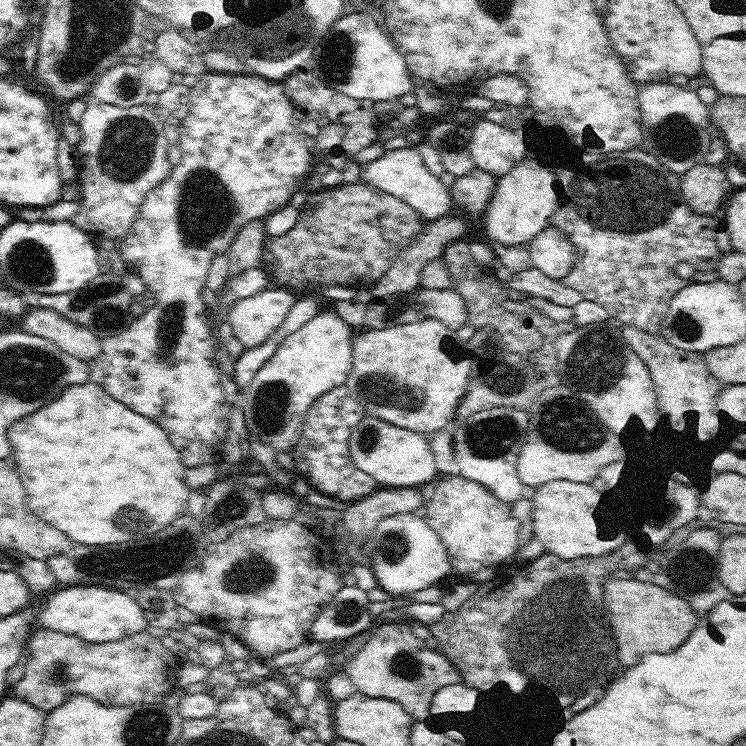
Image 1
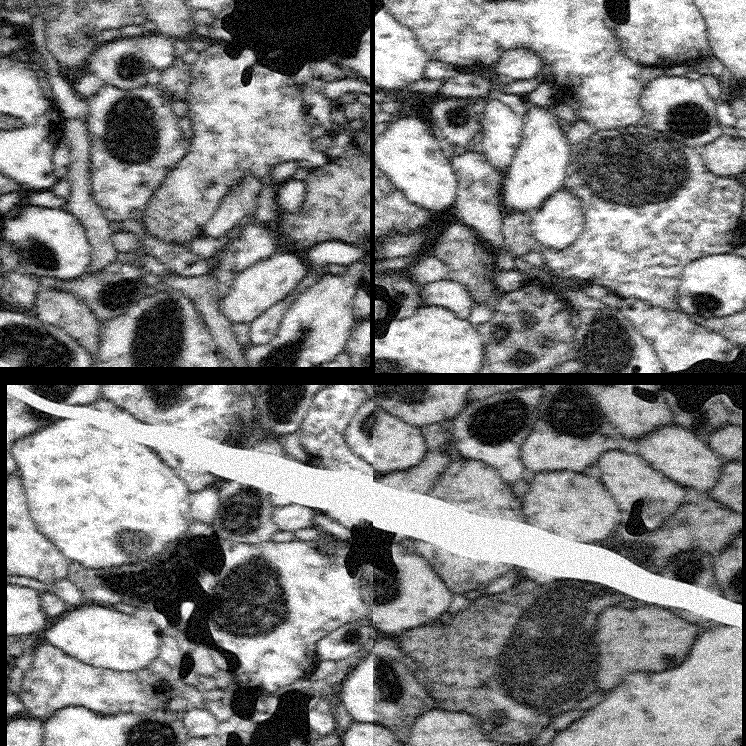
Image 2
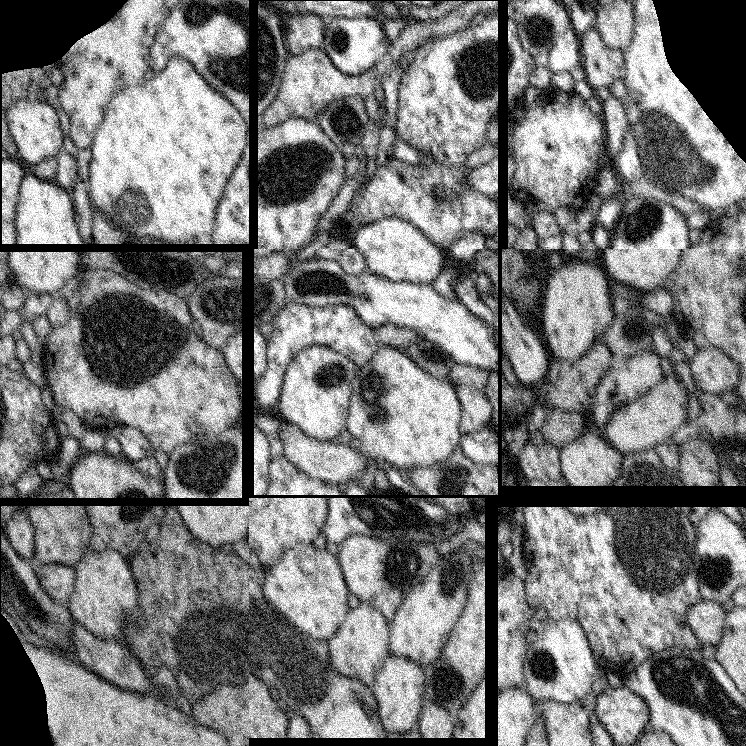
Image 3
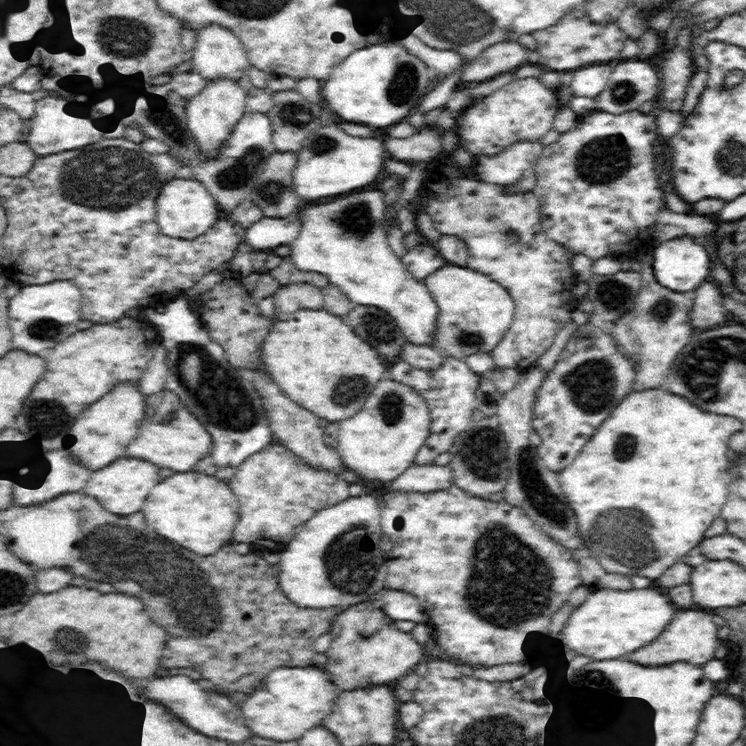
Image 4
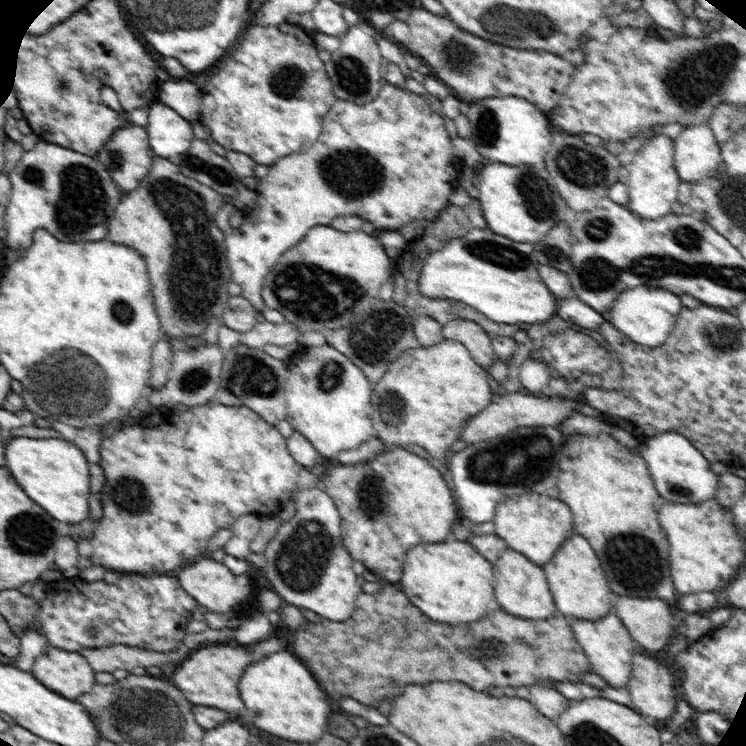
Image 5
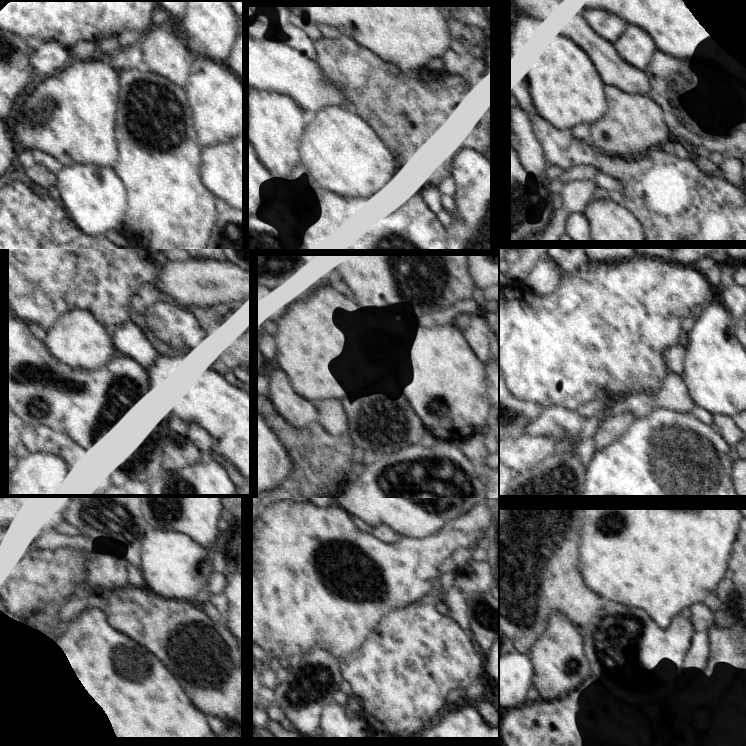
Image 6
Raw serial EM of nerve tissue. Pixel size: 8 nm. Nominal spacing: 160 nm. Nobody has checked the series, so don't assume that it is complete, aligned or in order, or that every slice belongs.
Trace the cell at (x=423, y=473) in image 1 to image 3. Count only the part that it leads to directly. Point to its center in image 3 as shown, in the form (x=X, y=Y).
(x=317, y=389)

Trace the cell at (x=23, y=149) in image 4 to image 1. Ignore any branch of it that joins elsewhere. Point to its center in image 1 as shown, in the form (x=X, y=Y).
(x=703, y=190)

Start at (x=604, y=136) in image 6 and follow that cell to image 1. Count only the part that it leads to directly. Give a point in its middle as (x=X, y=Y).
(x=382, y=725)

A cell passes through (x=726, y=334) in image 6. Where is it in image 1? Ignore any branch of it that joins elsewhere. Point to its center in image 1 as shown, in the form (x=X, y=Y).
(x=94, y=614)

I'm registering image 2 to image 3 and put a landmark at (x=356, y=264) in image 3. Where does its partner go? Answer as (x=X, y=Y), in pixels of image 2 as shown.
(x=269, y=326)

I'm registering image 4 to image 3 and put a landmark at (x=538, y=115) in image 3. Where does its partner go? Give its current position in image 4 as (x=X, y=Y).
(x=545, y=127)

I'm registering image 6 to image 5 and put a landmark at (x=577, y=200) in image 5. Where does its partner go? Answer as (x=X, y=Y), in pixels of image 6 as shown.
(x=148, y=487)

